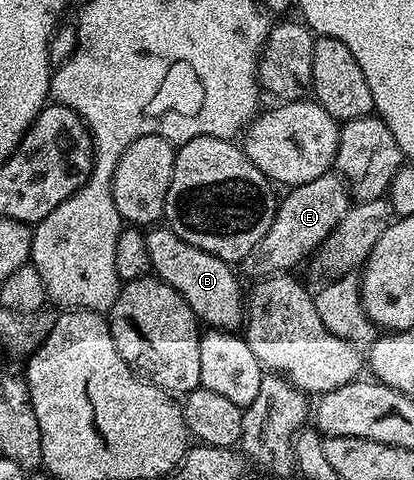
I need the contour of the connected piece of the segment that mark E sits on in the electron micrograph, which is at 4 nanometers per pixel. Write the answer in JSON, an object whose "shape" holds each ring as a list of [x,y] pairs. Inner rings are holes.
{"shape":[[[333,170],[324,172],[319,178],[315,178],[315,182],[294,184],[286,192],[289,193],[278,203],[271,230],[263,234],[263,238],[257,243],[255,250],[251,250],[251,254],[239,261],[242,277],[264,278],[292,273],[293,267],[300,260],[308,261],[316,253],[351,207],[349,185]]]}

